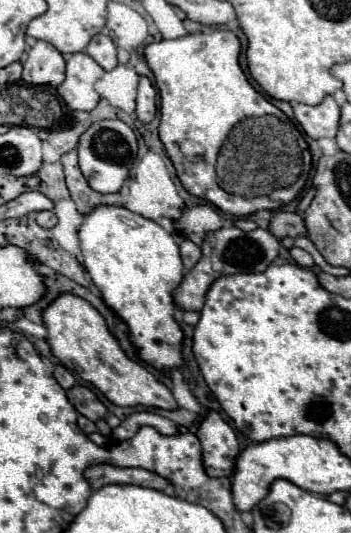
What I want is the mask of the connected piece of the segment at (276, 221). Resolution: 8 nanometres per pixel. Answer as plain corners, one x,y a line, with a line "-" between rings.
276,211
270,219
270,227
268,231
272,235
276,235
278,239
282,237
298,237
298,235
306,235
306,227
304,221
298,213
284,213
284,211

